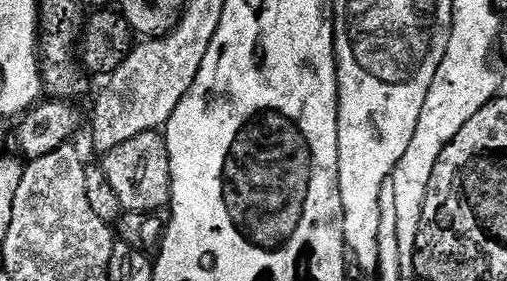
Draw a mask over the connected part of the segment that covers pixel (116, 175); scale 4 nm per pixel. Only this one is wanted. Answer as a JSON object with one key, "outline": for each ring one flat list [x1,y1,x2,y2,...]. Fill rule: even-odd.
{"outline":[[162,131,140,133,140,137,132,137,124,141,124,145,116,145,116,149,105,152,101,159,102,171,108,177,108,185,112,185,116,197,120,197,123,211,158,213,169,204,170,158]]}

